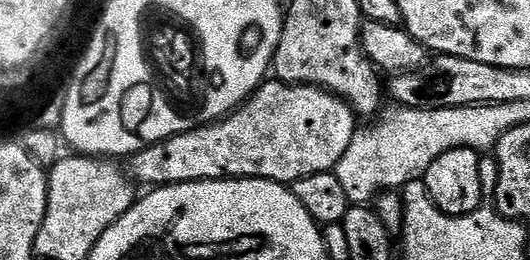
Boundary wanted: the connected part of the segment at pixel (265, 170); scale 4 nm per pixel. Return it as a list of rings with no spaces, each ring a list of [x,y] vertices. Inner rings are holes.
[[[268,79],[227,117],[185,133],[175,133],[132,154],[130,173],[141,186],[148,185],[144,187],[181,185],[187,181],[222,181],[225,177],[261,177],[267,181],[291,183],[306,179],[306,175],[333,172],[346,147],[350,147],[350,139],[354,139],[357,128],[358,118],[351,107],[327,89],[319,89],[317,85],[288,85],[284,81]]]

